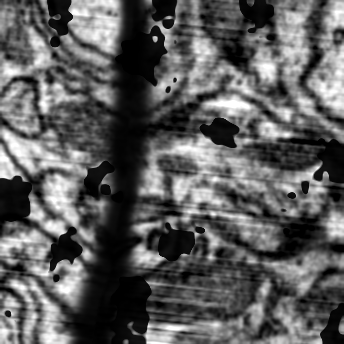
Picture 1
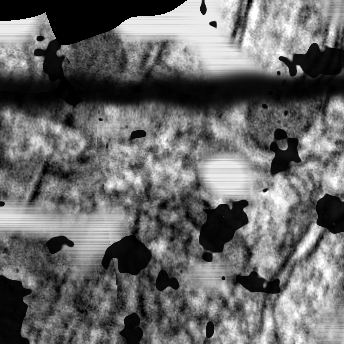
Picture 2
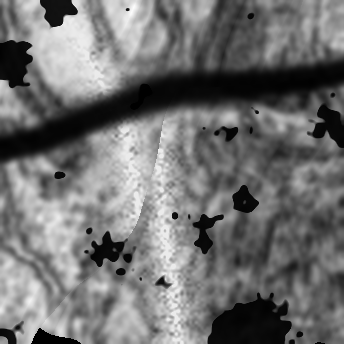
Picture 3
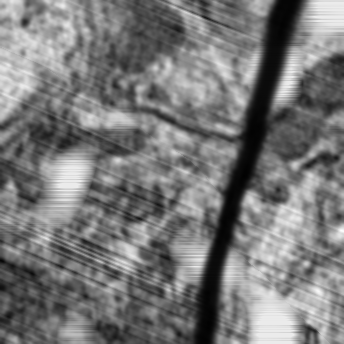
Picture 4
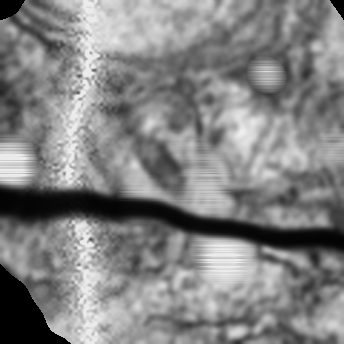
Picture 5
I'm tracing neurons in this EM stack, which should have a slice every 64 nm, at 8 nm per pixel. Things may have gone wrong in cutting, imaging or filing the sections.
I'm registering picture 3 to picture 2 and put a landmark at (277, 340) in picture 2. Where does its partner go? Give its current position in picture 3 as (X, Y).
(77, 299)

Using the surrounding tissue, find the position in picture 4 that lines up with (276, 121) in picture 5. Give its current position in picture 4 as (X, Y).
(211, 54)

